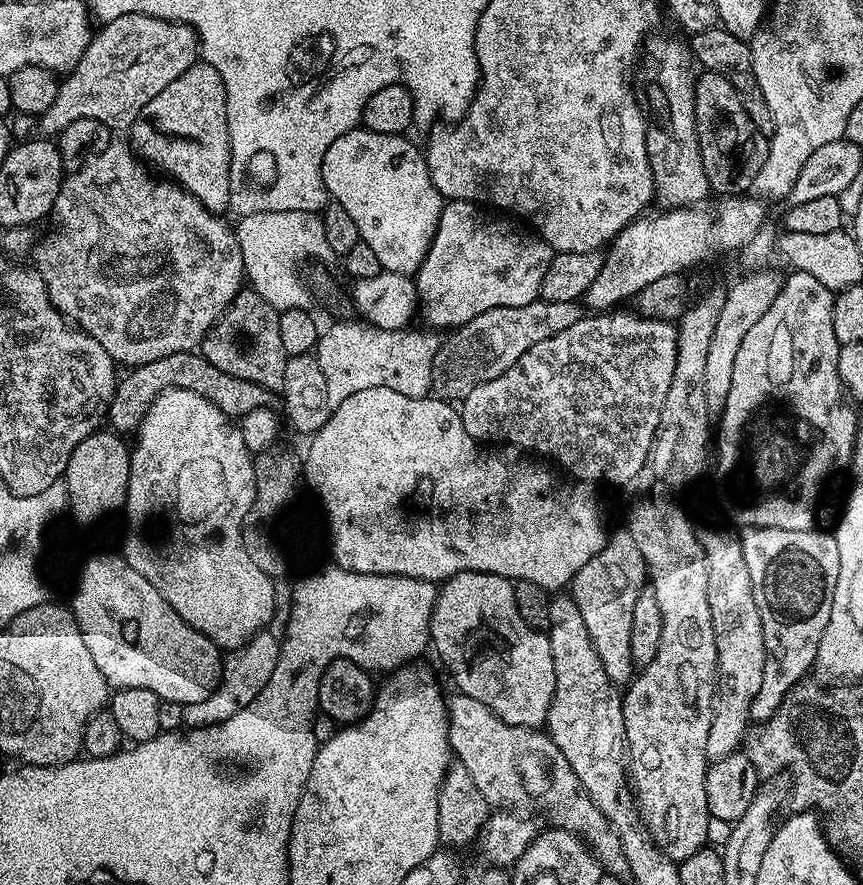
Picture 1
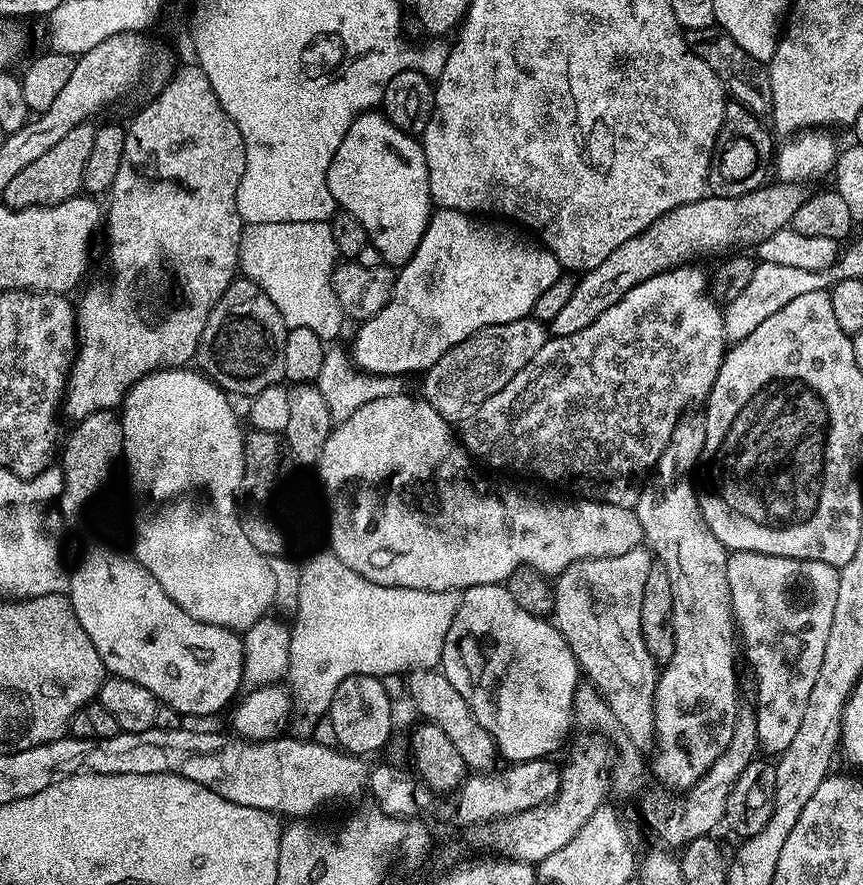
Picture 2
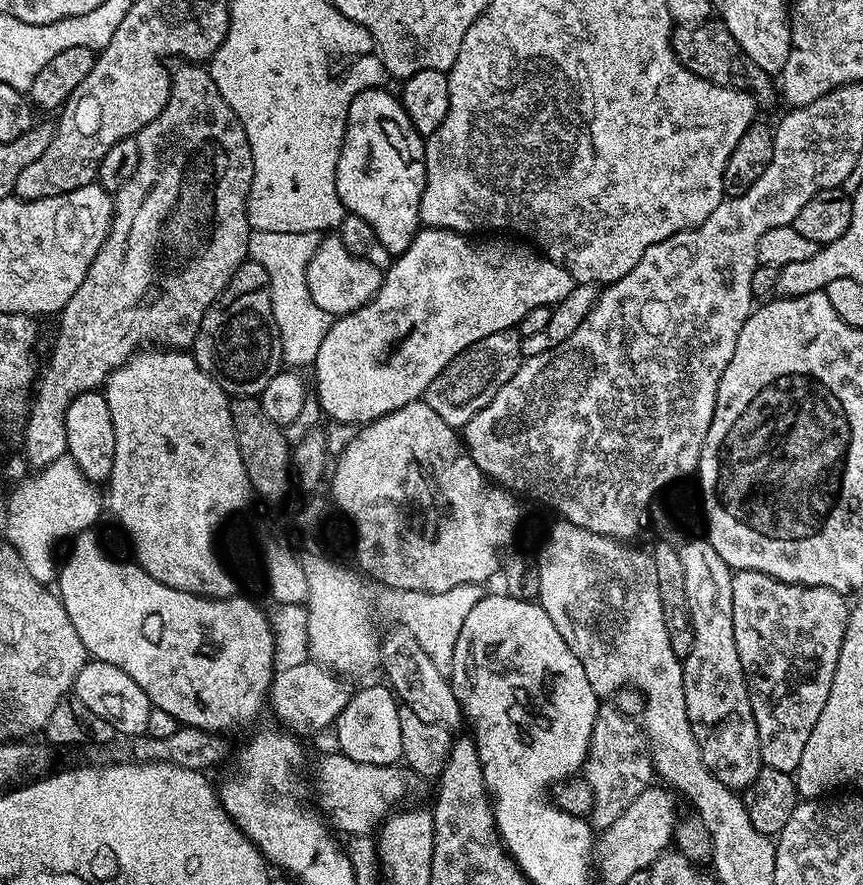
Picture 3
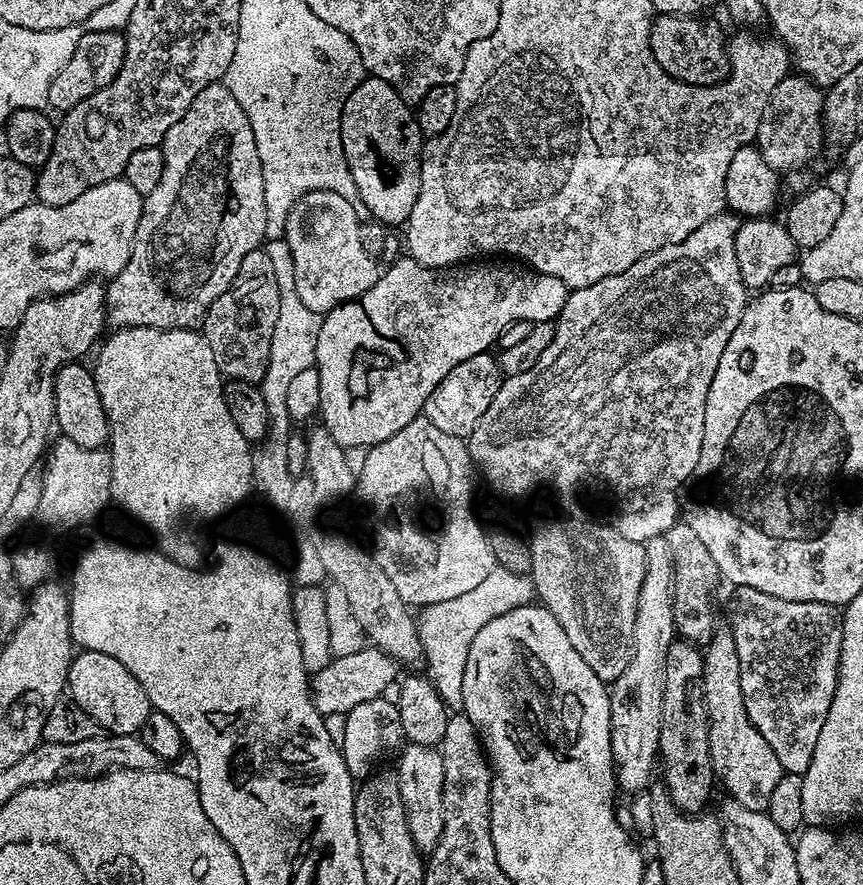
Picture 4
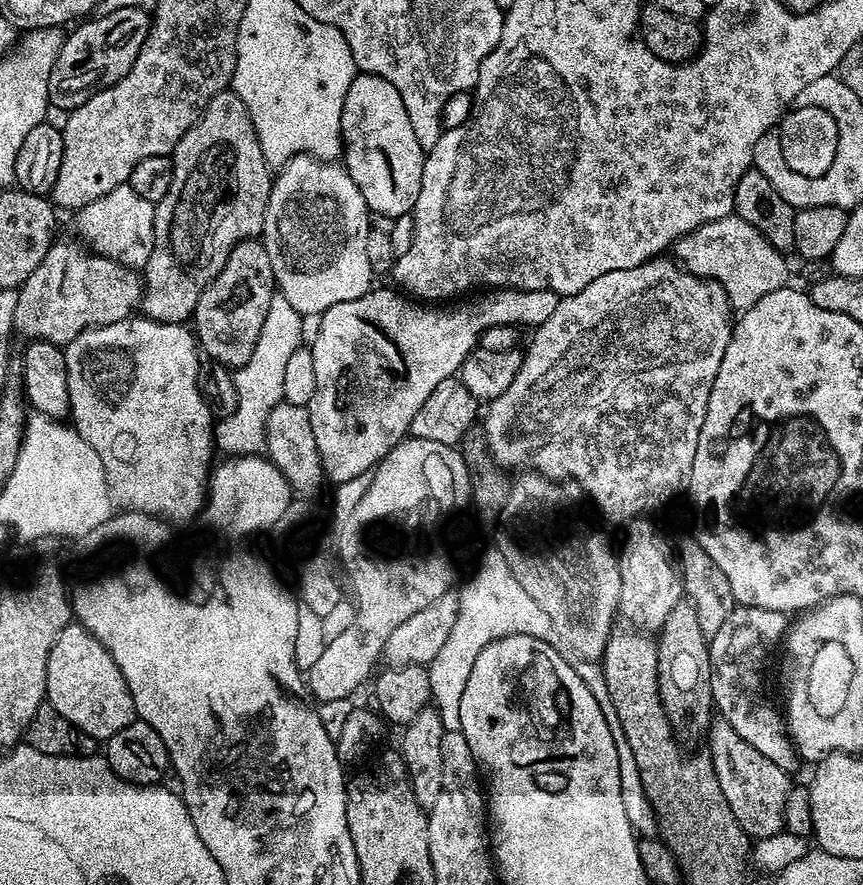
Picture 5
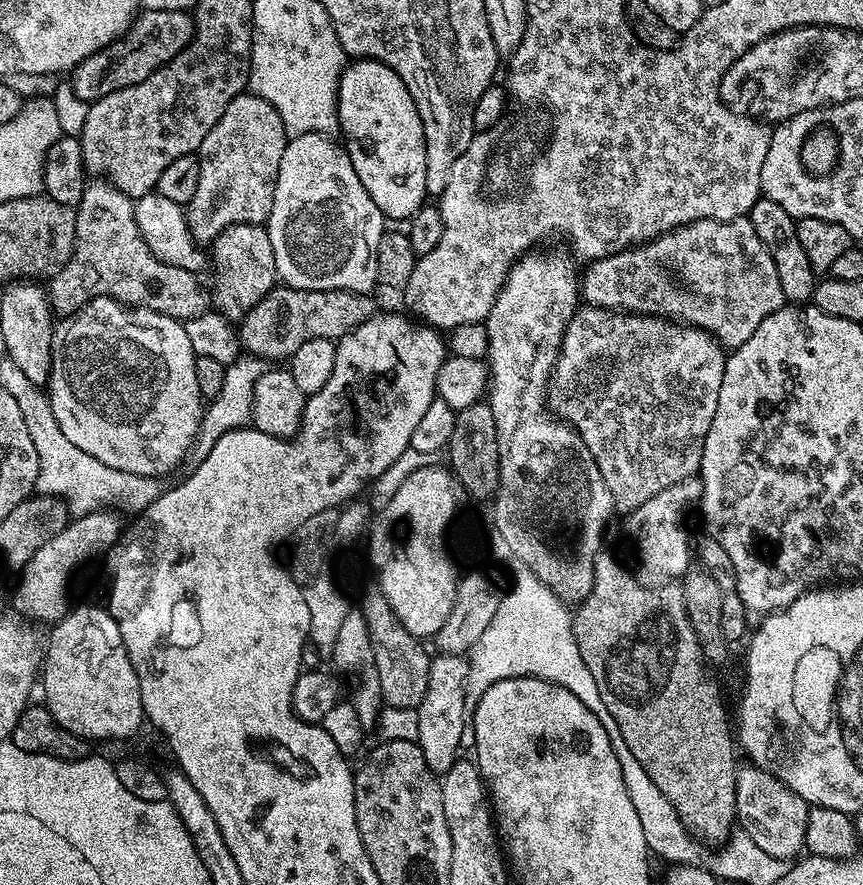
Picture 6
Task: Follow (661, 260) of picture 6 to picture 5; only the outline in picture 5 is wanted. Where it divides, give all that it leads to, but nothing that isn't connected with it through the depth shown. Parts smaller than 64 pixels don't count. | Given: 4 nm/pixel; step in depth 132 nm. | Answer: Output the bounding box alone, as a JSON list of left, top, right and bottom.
[674,214,789,313]

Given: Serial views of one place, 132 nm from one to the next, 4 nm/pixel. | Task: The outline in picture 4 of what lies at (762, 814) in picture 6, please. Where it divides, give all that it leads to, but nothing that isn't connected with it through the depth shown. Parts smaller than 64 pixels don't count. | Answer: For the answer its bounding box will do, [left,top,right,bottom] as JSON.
[704,634,782,812]

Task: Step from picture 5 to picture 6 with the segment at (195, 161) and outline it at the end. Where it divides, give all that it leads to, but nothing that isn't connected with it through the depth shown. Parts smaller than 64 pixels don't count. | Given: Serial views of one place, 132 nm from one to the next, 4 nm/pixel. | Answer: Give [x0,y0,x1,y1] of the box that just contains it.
[186,90,289,245]

